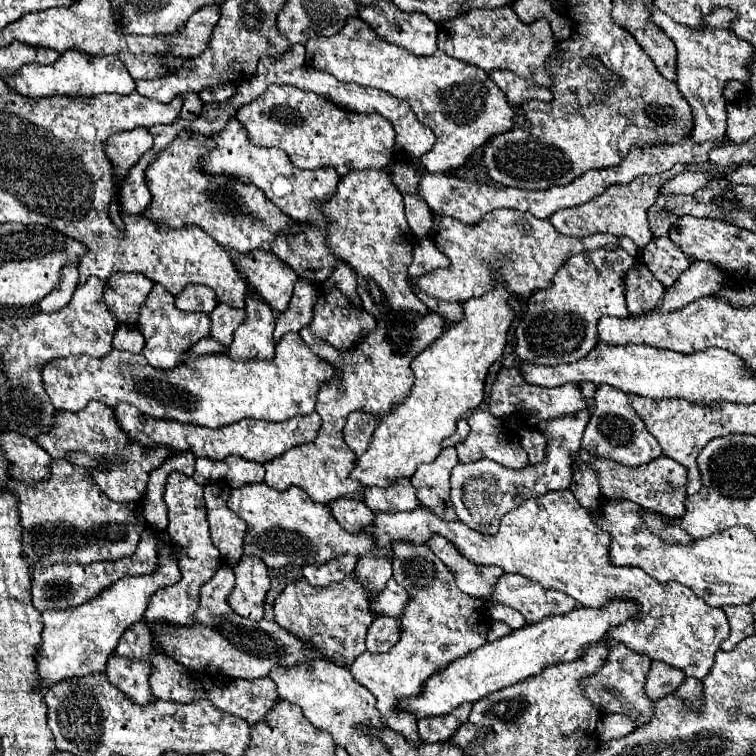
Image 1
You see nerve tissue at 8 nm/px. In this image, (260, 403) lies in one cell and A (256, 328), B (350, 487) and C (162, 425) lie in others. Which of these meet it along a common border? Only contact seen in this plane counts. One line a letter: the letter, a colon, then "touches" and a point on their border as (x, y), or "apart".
A: touches (254, 358)
B: touches (325, 360)
C: touches (204, 426)

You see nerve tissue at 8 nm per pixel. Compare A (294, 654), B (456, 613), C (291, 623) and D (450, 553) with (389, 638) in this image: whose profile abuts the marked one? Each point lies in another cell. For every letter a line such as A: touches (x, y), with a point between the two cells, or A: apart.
A: apart
B: touches (393, 645)
C: touches (366, 634)
D: apart

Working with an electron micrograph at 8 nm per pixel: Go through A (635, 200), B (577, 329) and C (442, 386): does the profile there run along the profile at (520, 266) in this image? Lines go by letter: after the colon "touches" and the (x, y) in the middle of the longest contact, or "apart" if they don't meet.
A: touches (580, 237)
B: touches (565, 262)
C: touches (491, 289)

